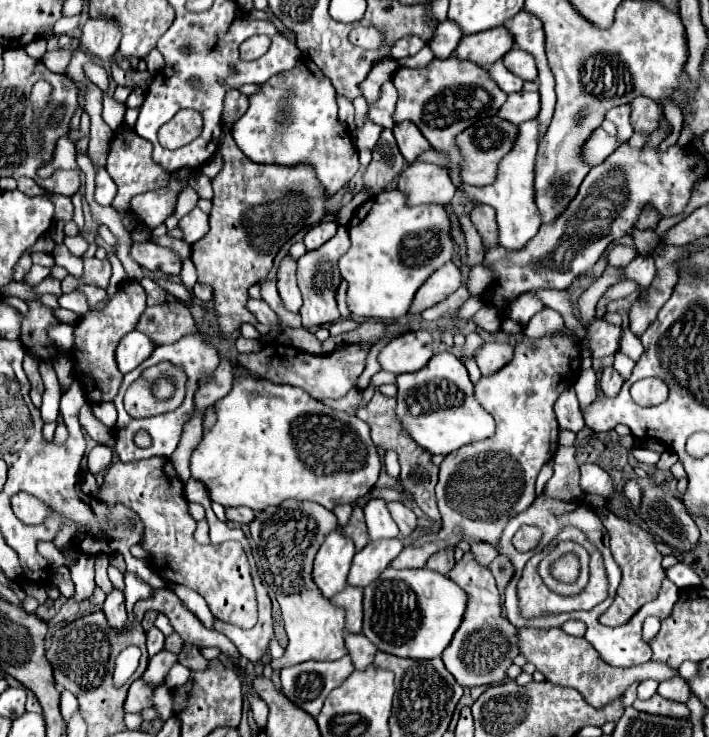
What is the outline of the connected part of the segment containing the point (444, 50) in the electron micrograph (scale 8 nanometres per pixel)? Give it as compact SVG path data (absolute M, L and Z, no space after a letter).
M447 18L437 26L429 46L437 58L449 58L455 52L461 38L463 38L461 28L457 28L457 24L453 24L453 20Z

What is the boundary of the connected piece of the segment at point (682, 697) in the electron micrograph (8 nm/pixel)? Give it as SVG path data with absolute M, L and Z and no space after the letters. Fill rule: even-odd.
M671 678L671 680L665 680L659 684L659 690L657 690L663 698L667 700L673 700L673 702L687 702L689 696L691 696L691 690L687 688L685 680L683 678Z

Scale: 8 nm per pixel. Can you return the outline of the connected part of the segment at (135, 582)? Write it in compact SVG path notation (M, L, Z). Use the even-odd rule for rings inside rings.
M127 572L125 574L125 605L127 614L133 622L133 604L136 604L137 600L145 600L145 598L151 598L155 588L149 586L147 582L143 582L137 574L131 574Z

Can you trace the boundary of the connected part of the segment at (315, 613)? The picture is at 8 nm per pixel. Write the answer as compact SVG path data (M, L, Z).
M285 500L281 506L271 506L259 514L249 524L251 538L257 544L257 552L267 562L269 586L281 606L285 632L289 644L281 660L273 660L273 668L283 668L307 660L339 660L347 654L343 628L345 612L333 606L333 602L321 596L321 590L313 582L311 566L313 558L323 544L329 530L337 530L337 518L331 510L315 502L295 502Z

